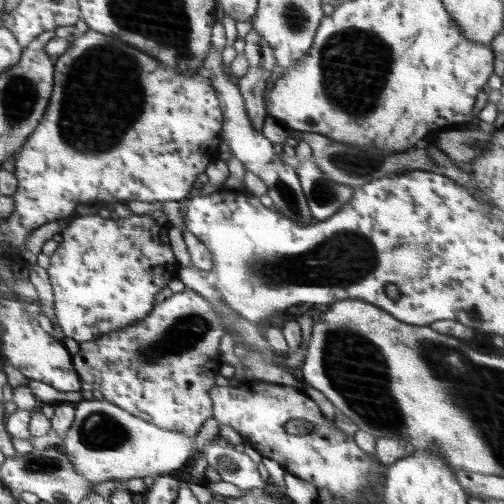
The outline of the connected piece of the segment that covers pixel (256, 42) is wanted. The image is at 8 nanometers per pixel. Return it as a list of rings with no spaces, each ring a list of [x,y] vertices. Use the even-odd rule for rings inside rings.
[[[253,28],[245,36],[243,55],[247,58],[249,67],[247,73],[236,80],[236,85],[244,97],[251,127],[261,132],[265,118],[268,116],[263,94],[265,94],[266,82],[272,74],[275,58],[270,45]]]

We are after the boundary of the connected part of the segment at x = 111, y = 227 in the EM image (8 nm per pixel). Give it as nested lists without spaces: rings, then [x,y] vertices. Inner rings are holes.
[[[164,209],[150,211],[148,214],[134,214],[132,218],[122,218],[122,220],[108,220],[104,216],[84,216],[84,218],[78,218],[70,224],[70,228],[65,228],[63,241],[59,243],[58,249],[51,256],[51,265],[49,266],[49,273],[55,288],[56,297],[56,314],[59,324],[65,332],[65,336],[74,338],[78,343],[89,343],[91,340],[96,340],[111,332],[121,331],[127,326],[139,323],[141,320],[147,319],[150,316],[150,312],[154,311],[157,307],[156,296],[174,280],[174,278],[180,278],[181,267],[178,265],[178,258],[174,254],[174,248],[172,248],[172,240],[170,240],[170,227],[174,224],[169,219],[168,213]]]

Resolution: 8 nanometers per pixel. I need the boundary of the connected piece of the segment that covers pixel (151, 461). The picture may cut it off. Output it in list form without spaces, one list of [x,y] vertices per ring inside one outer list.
[[[83,400],[76,407],[77,417],[74,427],[68,432],[68,438],[63,445],[73,460],[74,466],[91,481],[101,483],[108,482],[108,480],[120,480],[126,482],[130,478],[146,478],[146,476],[154,477],[170,473],[172,470],[182,468],[188,462],[188,458],[196,453],[194,440],[197,436],[192,437],[184,432],[162,429],[156,424],[134,416],[110,400]]]

